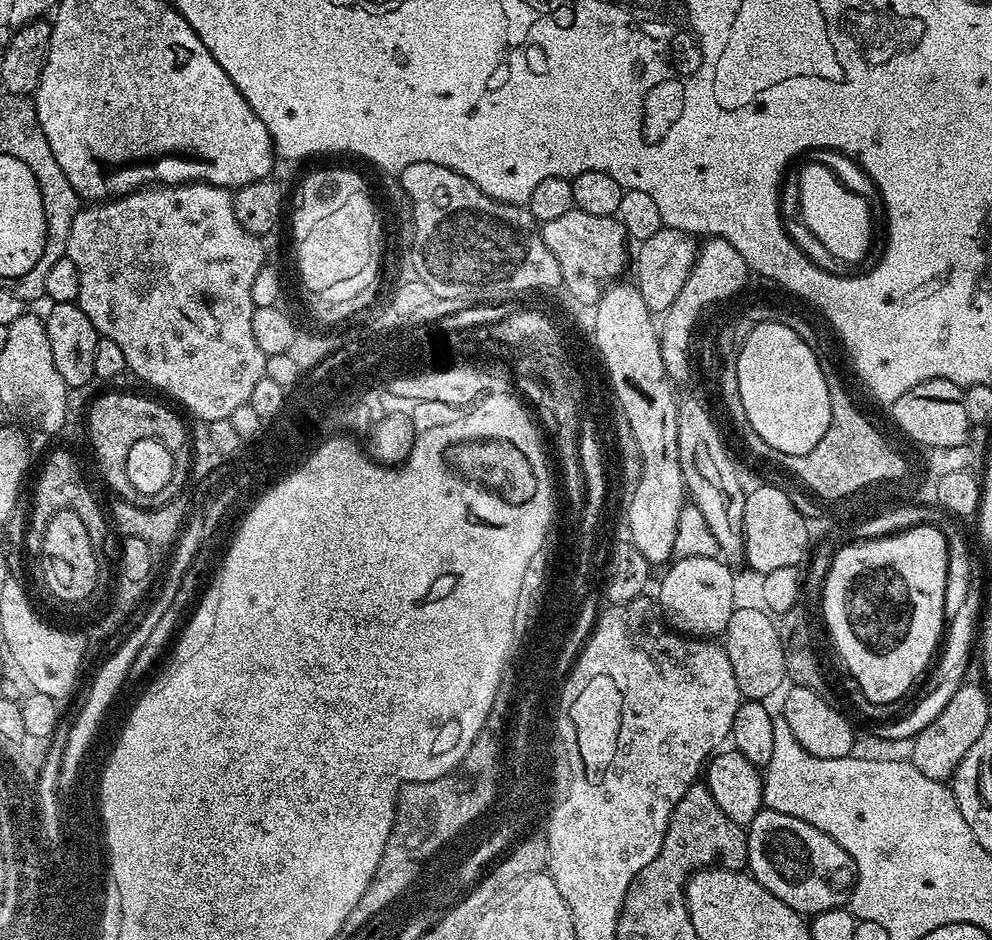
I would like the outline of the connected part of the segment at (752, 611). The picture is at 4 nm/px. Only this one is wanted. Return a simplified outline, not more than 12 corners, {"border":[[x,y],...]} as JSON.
{"border":[[737,606],[722,634],[741,697],[785,687],[777,621]]}

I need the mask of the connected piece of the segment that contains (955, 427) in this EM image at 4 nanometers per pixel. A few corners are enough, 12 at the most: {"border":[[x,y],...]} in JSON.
{"border":[[934,378],[890,406],[912,440],[969,443],[964,393]]}

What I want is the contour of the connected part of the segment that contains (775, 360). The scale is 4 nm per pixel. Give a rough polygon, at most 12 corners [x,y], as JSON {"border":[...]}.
{"border":[[779,321],[736,355],[762,442],[806,454],[830,426],[820,356]]}

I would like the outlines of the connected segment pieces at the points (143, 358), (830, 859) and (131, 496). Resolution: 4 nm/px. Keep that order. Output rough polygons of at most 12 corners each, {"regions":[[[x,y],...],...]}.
{"regions":[[[213,184],[81,207],[80,309],[205,422],[265,376]],[[761,808],[748,866],[811,918],[843,908],[856,867],[818,826]],[[132,390],[91,401],[87,443],[121,500],[164,506],[178,492],[132,492],[126,454],[157,440],[189,463],[188,428],[175,407]]]}

